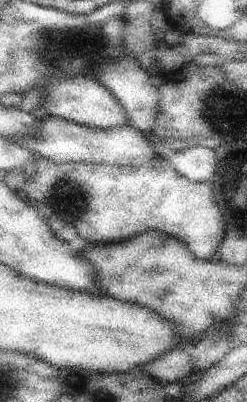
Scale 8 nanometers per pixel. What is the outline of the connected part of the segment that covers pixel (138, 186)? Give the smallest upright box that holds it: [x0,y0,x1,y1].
[23,158,227,259]

